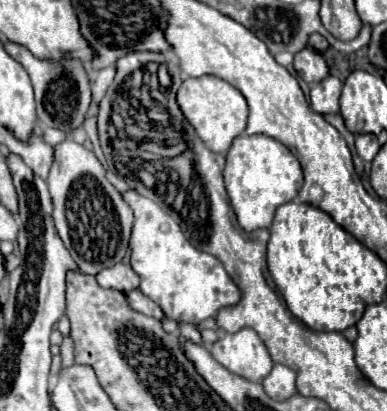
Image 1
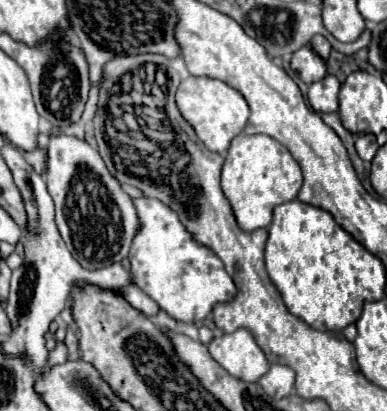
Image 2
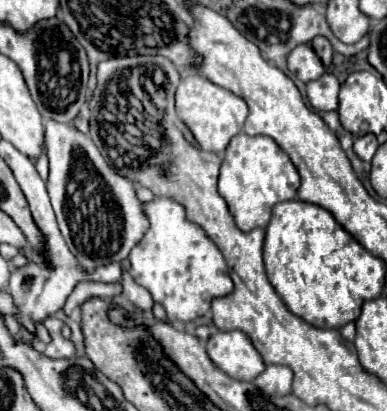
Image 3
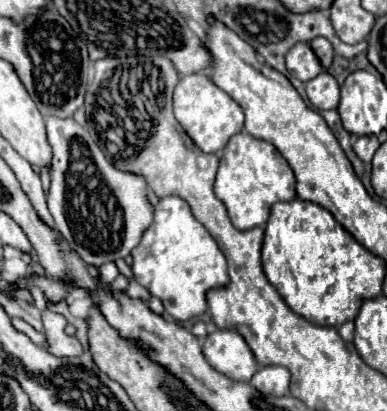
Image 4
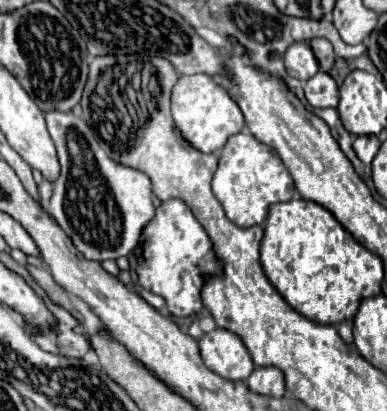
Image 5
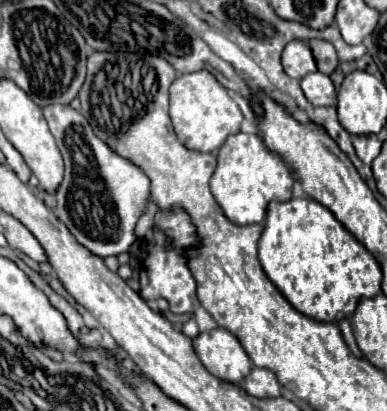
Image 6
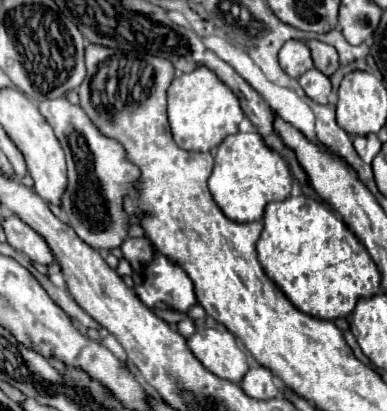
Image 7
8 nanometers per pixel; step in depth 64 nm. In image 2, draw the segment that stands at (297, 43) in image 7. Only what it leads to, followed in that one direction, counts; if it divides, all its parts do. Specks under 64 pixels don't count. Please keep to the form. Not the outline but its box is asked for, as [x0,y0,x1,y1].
[290,46,326,84]

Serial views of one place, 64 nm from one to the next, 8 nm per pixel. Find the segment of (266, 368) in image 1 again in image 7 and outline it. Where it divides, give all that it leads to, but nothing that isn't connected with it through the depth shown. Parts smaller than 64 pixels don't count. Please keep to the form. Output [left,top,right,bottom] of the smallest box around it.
[188,326,250,382]

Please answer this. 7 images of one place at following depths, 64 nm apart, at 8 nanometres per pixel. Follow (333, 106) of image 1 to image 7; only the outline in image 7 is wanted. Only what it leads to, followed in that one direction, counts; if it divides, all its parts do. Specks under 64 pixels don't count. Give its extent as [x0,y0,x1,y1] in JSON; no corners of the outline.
[298,68,332,104]

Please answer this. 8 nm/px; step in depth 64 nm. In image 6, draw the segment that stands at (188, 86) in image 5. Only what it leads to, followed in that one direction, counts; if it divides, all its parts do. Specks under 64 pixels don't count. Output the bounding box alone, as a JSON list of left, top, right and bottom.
[170,70,244,152]

